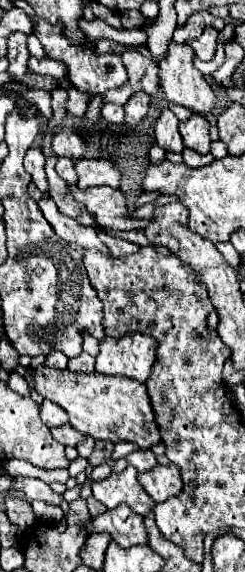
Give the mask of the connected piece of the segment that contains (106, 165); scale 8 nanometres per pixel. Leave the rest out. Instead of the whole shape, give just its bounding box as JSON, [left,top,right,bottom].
[74,158,120,188]

